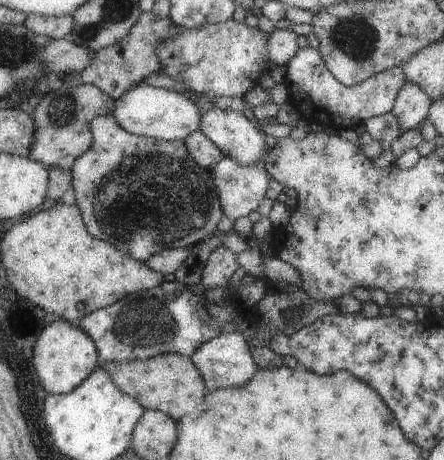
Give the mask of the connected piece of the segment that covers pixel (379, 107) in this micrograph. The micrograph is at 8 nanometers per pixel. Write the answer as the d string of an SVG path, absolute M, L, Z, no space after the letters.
M310 46L300 48L287 65L284 83L289 91L290 104L297 108L303 119L315 128L336 129L356 128L370 118L381 116L394 109L396 98L406 84L403 67L393 67L365 82L347 86L327 66L322 51Z

